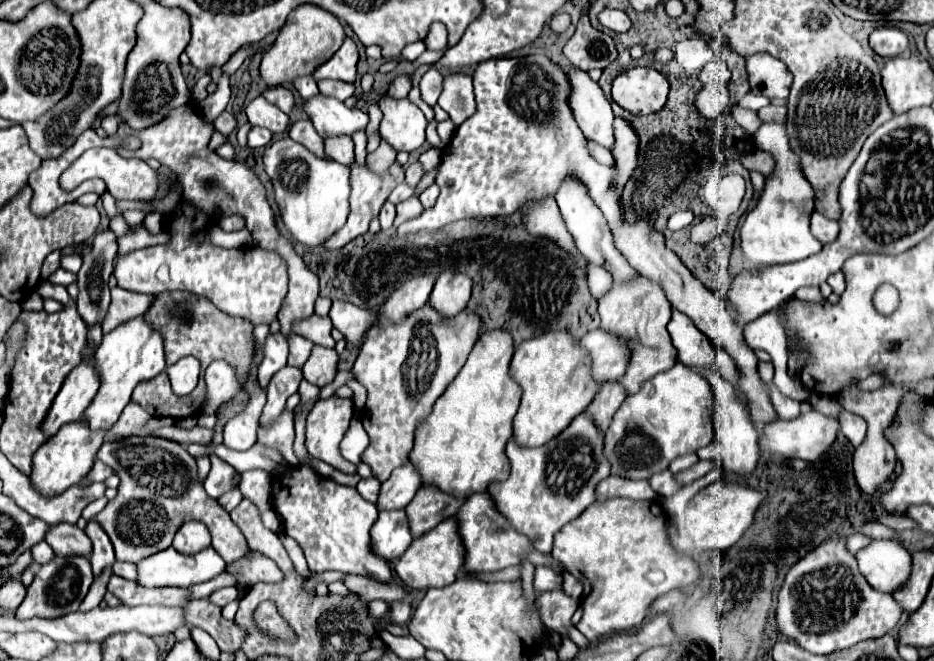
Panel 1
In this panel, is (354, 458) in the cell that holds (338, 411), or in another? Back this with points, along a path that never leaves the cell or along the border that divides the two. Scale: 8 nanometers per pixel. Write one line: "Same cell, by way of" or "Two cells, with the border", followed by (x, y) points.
Two cells, with the border (354, 408), (354, 416), (345, 437), (340, 443), (340, 453), (345, 460), (357, 465)

